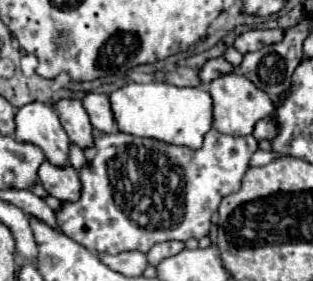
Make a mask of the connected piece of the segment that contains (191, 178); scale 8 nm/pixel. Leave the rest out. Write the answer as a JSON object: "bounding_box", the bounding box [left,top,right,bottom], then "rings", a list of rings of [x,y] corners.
{"bounding_box":[55,128,257,254],"rings":[[[215,128],[205,134],[203,146],[197,150],[123,132],[99,134],[93,138],[93,146],[83,148],[87,162],[79,170],[81,198],[77,202],[61,202],[61,210],[55,212],[57,228],[69,238],[75,238],[75,242],[87,250],[105,254],[119,254],[127,250],[147,254],[159,242],[203,238],[209,234],[211,216],[223,196],[239,190],[249,168],[249,158],[255,150],[257,140],[253,136],[227,136],[219,134]]]}

